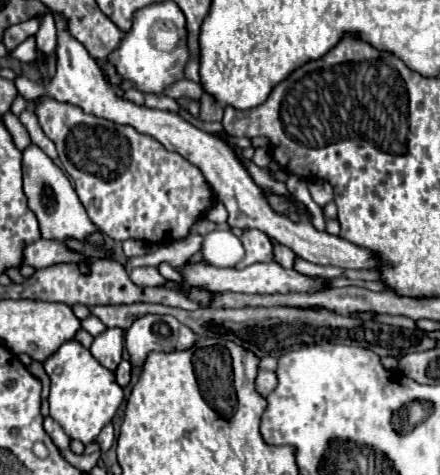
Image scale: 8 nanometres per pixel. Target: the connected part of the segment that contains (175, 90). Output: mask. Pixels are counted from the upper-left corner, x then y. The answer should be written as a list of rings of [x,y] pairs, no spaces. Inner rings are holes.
[[[183,80],[183,82],[177,82],[175,86],[171,86],[171,90],[167,90],[165,96],[171,96],[175,100],[179,100],[179,98],[193,98],[193,100],[197,100],[197,98],[201,98],[201,94],[203,94],[203,90],[201,90],[201,86],[197,82]]]

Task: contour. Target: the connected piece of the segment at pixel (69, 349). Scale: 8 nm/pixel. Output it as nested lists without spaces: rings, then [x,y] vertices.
[[[75,340],[65,342],[51,358],[47,358],[43,368],[51,378],[51,392],[49,392],[51,418],[73,440],[79,440],[85,446],[95,442],[101,428],[113,420],[117,408],[123,402],[123,390],[115,382],[115,374],[103,368],[91,356],[91,352]]]

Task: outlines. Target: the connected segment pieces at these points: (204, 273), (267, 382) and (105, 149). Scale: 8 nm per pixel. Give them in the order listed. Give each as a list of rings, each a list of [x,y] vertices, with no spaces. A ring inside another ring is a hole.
[[[199,260],[199,262],[187,262],[181,270],[183,282],[187,286],[195,286],[195,288],[205,288],[209,292],[243,292],[243,294],[287,294],[287,290],[319,290],[323,288],[321,278],[309,278],[303,276],[295,270],[285,270],[283,266],[279,266],[277,262],[257,262],[245,268],[215,268],[209,266],[207,262]]]
[[[259,370],[257,378],[255,378],[255,388],[261,396],[271,394],[271,390],[275,390],[275,374],[267,372],[267,370]]]
[[[51,98],[39,100],[33,110],[47,138],[55,142],[61,166],[73,178],[89,218],[109,238],[119,242],[133,238],[145,244],[183,240],[189,228],[215,202],[201,170],[149,134]]]

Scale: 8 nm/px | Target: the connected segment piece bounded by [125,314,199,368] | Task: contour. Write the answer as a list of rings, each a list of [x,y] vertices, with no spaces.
[[[147,314],[133,322],[127,330],[125,346],[131,356],[131,364],[143,368],[149,352],[179,352],[195,346],[199,338],[177,318]]]

